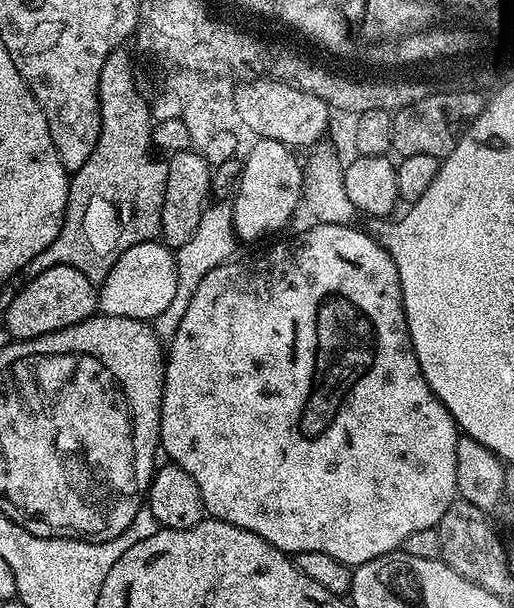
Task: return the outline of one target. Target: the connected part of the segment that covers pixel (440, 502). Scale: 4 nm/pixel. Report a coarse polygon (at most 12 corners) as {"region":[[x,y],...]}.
{"region":[[393,259],[201,279],[159,443],[216,521],[364,565],[457,500]]}

